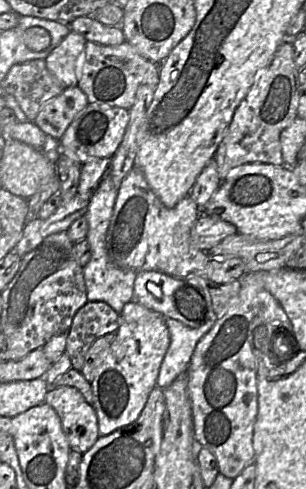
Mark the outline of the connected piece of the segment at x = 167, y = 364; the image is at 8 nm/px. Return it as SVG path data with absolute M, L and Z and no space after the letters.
M165 318L170 333L170 345L162 361L156 387L165 389L188 370L198 342L212 328L216 319L198 328L191 328L173 318Z

